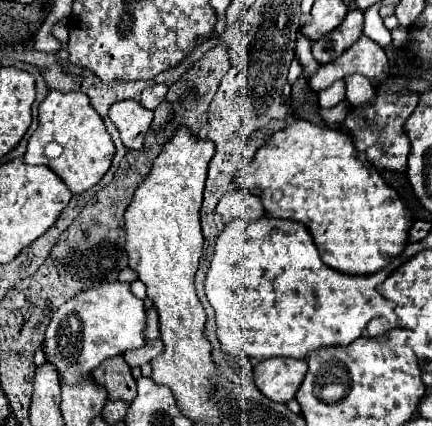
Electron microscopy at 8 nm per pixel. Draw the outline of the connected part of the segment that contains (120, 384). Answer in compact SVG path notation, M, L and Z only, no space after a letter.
M113 356L101 362L101 366L93 370L93 378L101 386L105 386L109 400L131 402L137 394L135 378L131 376L131 368L123 360L123 356Z

